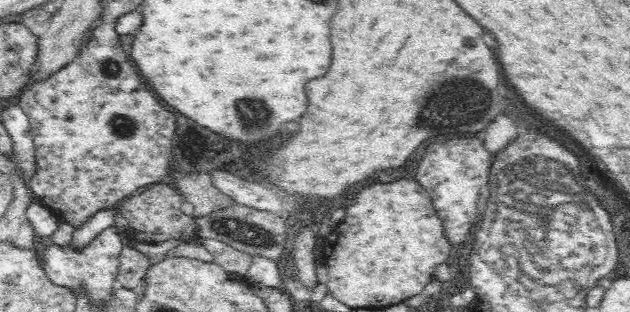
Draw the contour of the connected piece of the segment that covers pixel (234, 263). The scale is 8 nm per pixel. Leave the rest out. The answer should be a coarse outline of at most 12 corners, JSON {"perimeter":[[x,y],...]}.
{"perimeter":[[193,236],[213,262],[236,276],[246,275],[247,253],[212,238]]}

